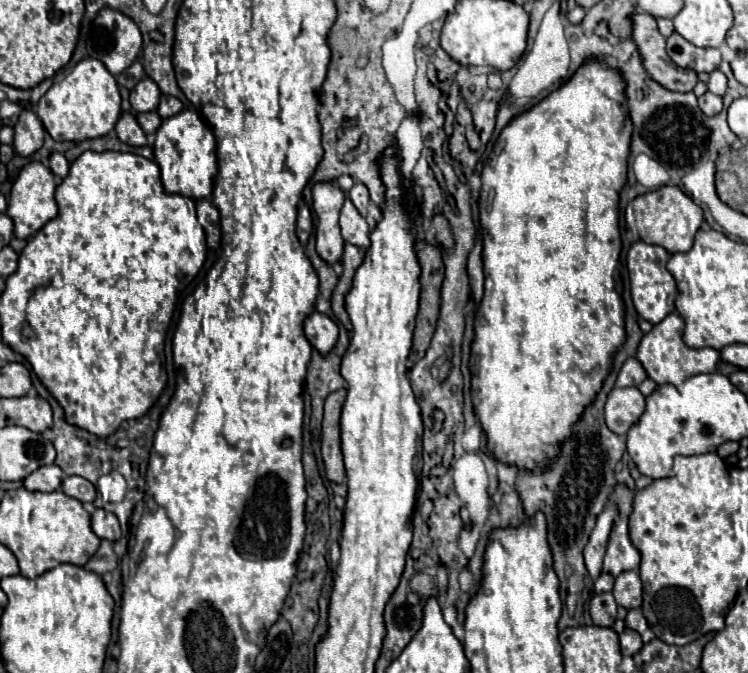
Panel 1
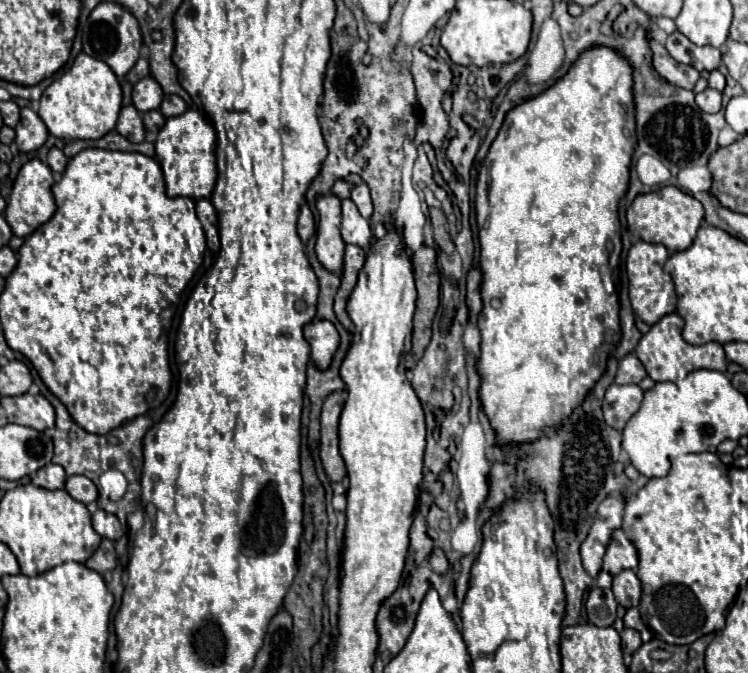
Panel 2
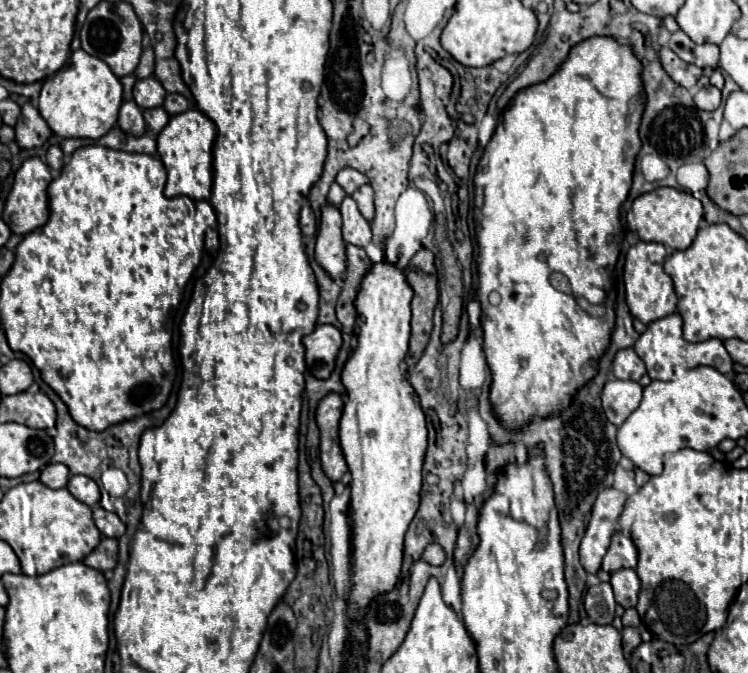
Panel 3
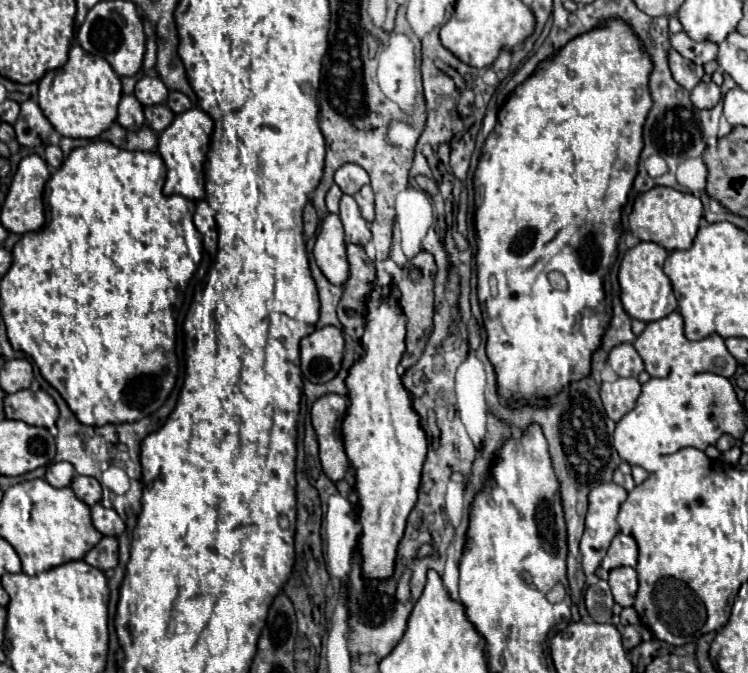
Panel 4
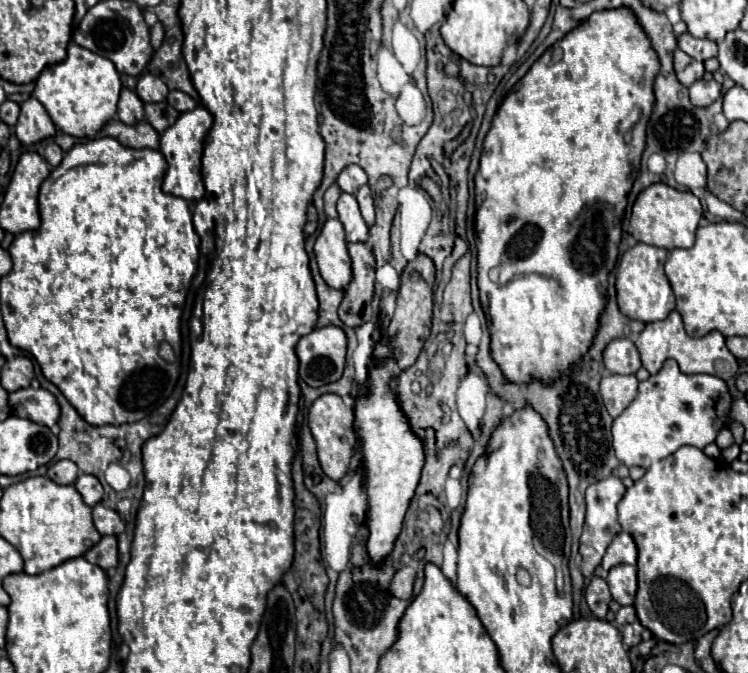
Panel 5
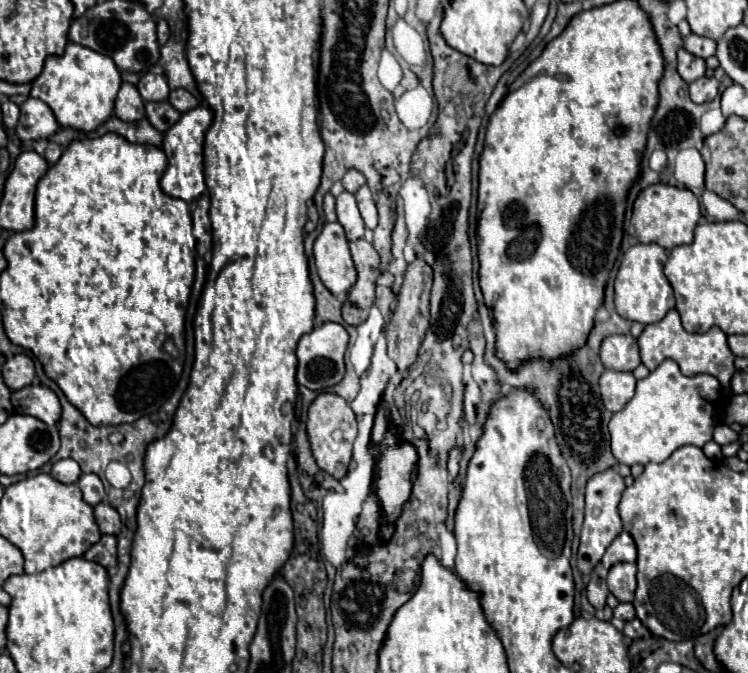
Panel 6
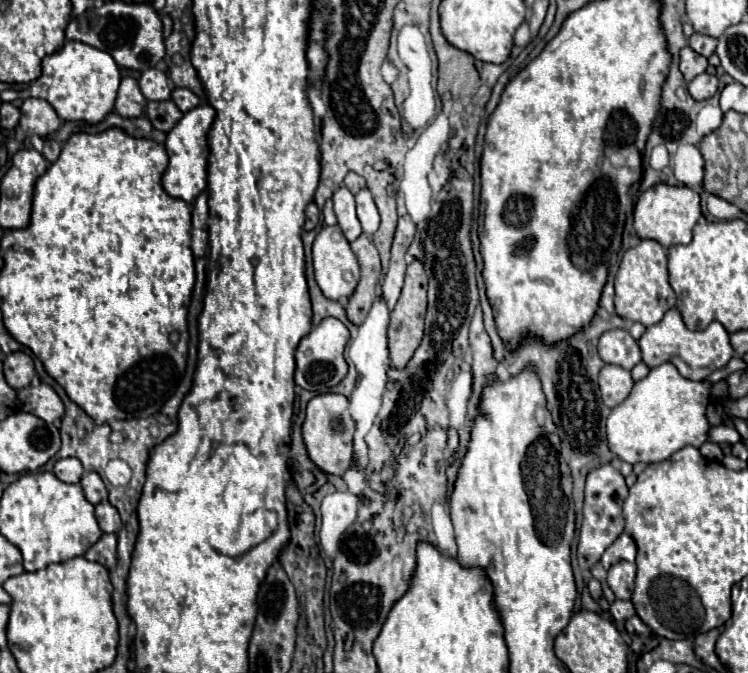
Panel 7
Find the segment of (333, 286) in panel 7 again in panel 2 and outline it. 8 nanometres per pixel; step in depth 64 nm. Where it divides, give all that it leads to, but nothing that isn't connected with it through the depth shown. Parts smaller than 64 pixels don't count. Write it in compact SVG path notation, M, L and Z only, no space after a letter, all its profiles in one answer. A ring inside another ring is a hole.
M332 192L316 198L316 208L320 214L316 256L330 272L342 268L344 240L340 236L340 198Z

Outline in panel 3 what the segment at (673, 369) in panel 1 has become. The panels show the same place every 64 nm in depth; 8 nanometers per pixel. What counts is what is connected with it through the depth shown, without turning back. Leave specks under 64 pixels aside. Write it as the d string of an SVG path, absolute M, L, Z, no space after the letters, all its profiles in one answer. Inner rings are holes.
M670 314L664 316L652 324L648 324L648 330L638 338L638 342L634 344L636 354L644 360L648 376L652 380L672 380L674 378L674 370L678 364L694 368L694 366L712 366L722 374L732 372L732 358L726 354L726 348L720 340L710 338L706 342L698 342L698 344L688 344L682 338L682 318L678 314Z

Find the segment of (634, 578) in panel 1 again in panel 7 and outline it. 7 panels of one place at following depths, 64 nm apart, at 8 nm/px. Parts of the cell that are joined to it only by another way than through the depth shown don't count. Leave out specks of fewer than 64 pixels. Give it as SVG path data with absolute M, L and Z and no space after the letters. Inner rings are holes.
M618 562L608 570L606 582L618 600L630 600L634 592L634 578L636 578L636 564Z

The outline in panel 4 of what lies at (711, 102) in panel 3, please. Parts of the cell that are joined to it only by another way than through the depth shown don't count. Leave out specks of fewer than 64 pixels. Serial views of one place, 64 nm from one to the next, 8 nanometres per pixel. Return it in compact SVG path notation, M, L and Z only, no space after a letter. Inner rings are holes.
M700 82L700 84L692 90L690 100L692 100L692 104L694 104L696 108L706 108L706 110L710 110L710 108L714 108L714 106L718 104L718 100L720 100L720 88L718 88L714 82L708 82L708 84Z

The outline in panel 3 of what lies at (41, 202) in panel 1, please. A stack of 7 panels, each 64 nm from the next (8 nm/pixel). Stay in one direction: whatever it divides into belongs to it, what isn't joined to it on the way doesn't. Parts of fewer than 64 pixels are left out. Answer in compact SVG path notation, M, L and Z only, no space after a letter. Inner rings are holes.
M30 158L20 166L20 170L14 176L14 186L10 190L10 196L8 196L8 200L4 204L4 212L2 212L2 220L8 224L8 228L14 234L24 236L46 224L46 220L50 216L50 200L48 200L46 188L50 182L52 182L50 168L40 158Z

